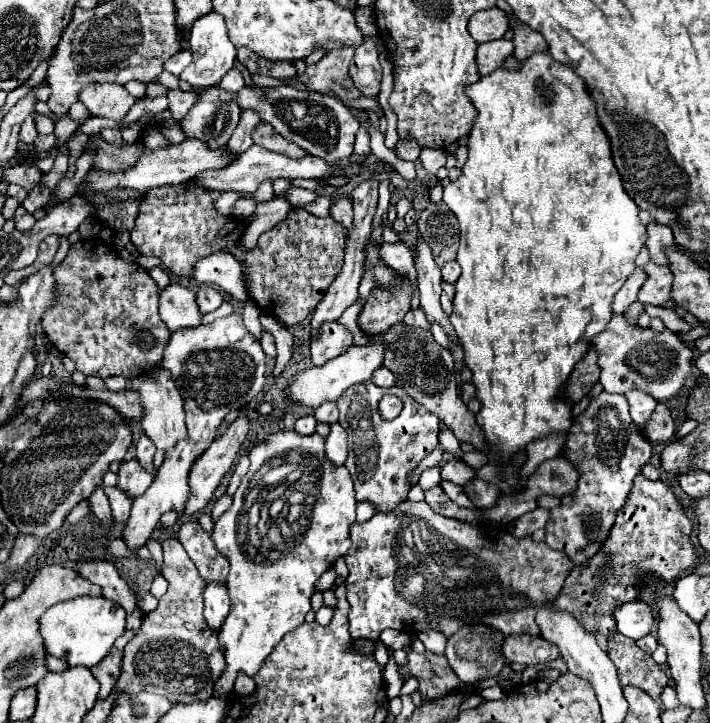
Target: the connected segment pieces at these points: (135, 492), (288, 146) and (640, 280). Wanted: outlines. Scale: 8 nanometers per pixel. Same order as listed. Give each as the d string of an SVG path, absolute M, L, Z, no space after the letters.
M126 460L120 464L116 488L126 492L130 498L138 498L148 490L152 480L154 480L154 476L150 472L146 472L138 460Z
M262 122L260 128L256 128L256 132L252 134L254 138L254 144L270 150L270 152L278 152L278 154L284 154L288 158L304 158L304 150L298 148L298 144L294 142L288 142L286 138L282 138L272 124L268 122Z
M636 268L634 274L624 282L624 286L620 288L620 292L614 296L612 302L612 314L624 314L626 308L636 302L640 284L644 284L644 268Z

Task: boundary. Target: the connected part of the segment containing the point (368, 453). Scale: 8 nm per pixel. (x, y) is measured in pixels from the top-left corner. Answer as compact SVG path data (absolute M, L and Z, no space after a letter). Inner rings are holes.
M362 382L354 384L340 396L338 410L340 410L340 426L348 434L348 458L346 468L354 480L356 500L370 502L376 512L394 512L400 502L408 498L410 488L414 486L408 478L410 472L418 468L422 458L432 452L438 444L440 420L428 412L422 404L412 400L402 388L378 388L376 384ZM384 394L394 394L402 400L404 408L396 416L396 420L384 420L378 412L378 402Z

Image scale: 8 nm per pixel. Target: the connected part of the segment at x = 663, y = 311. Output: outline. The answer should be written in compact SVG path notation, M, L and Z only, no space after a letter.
M645 305L645 311L649 316L660 318L660 320L666 324L666 328L670 328L672 332L684 333L692 329L689 324L684 324L684 322L678 318L678 314L676 314L672 308L654 308L654 306Z

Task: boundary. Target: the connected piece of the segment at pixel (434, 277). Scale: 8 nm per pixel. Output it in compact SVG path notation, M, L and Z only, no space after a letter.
M418 236L418 256L416 256L416 272L418 272L418 292L420 292L420 308L424 310L428 322L436 322L442 326L442 330L450 336L454 344L460 344L450 318L444 314L440 306L440 294L442 294L442 276L440 268L436 268L436 262L432 260L432 250L428 250L428 244L420 240Z

